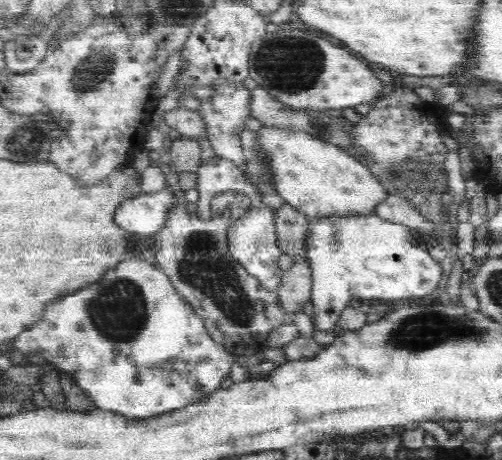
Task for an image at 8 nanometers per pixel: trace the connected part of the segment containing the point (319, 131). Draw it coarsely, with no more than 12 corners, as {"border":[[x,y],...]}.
{"border":[[253,90],[251,116],[265,127],[304,132],[366,165],[375,158],[356,139],[343,108],[292,108]]}

